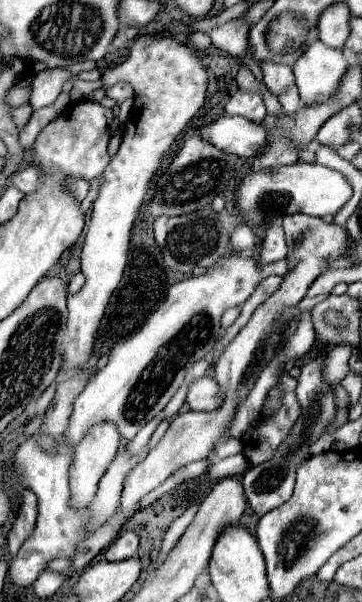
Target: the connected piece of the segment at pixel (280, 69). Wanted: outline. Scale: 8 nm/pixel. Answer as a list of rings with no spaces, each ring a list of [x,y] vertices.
[[[262,63],[264,71],[264,83],[272,93],[282,93],[288,87],[294,85],[294,73],[288,65],[274,65],[274,63]]]

